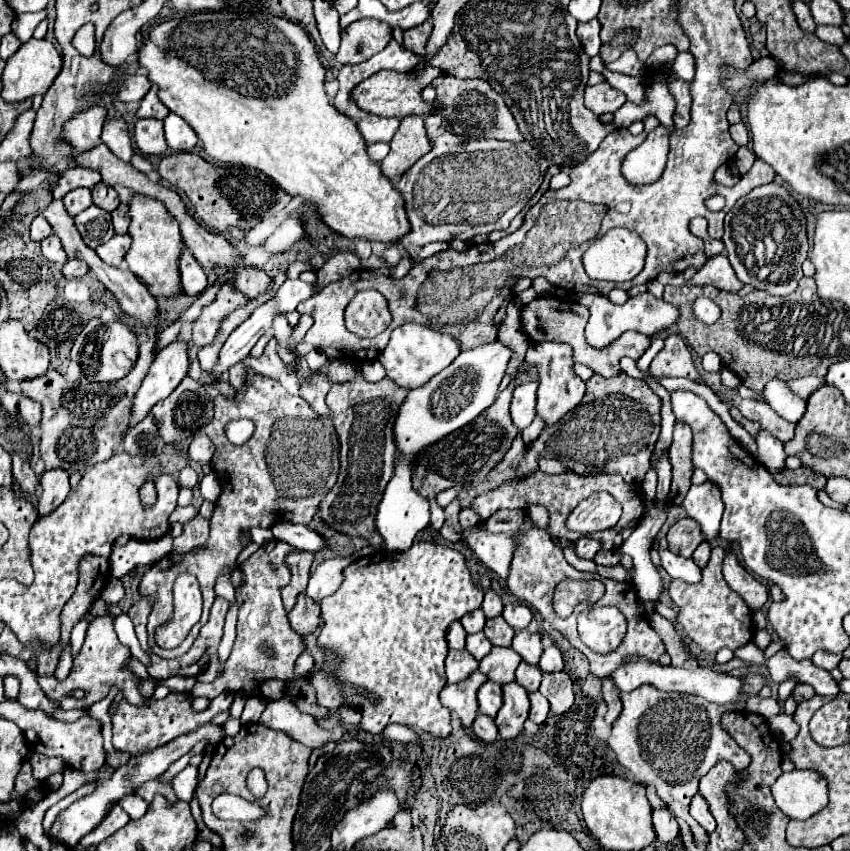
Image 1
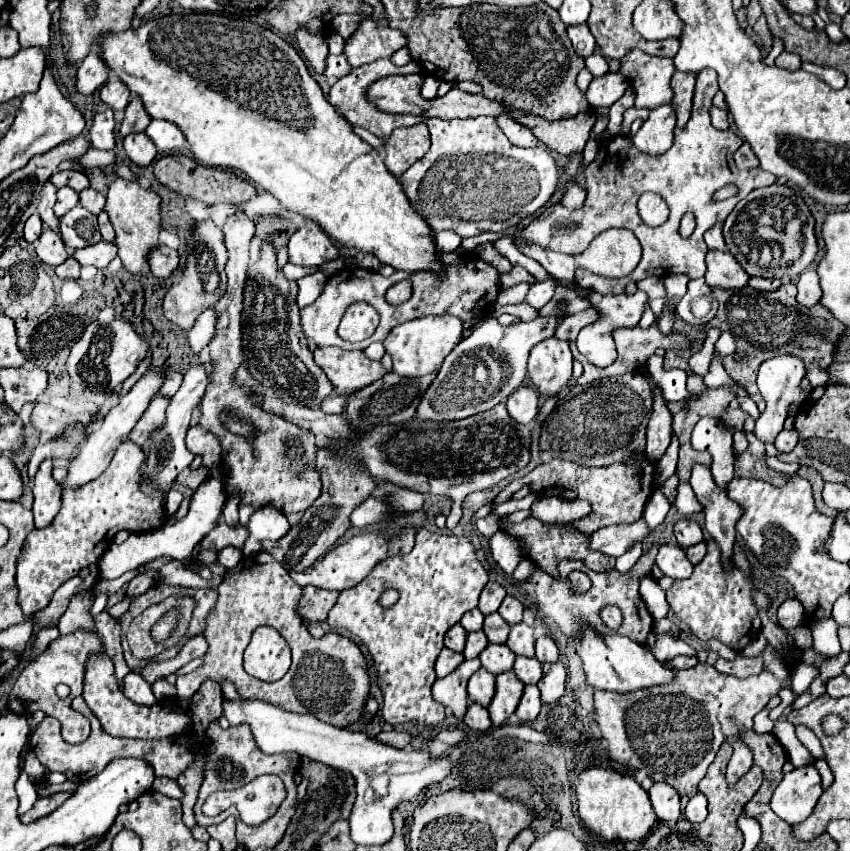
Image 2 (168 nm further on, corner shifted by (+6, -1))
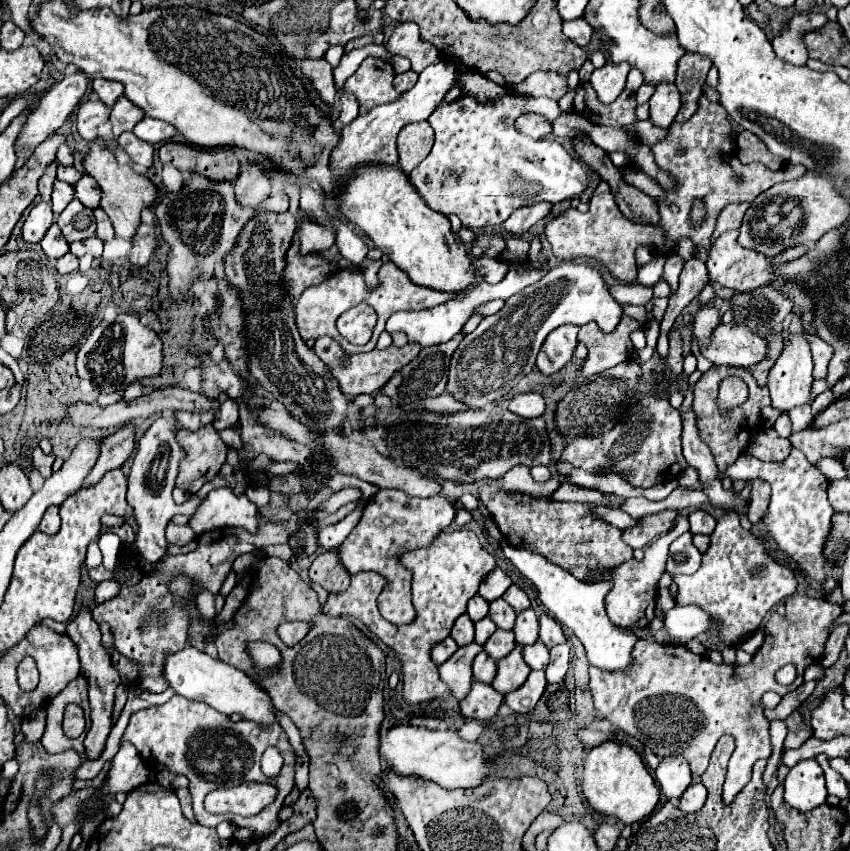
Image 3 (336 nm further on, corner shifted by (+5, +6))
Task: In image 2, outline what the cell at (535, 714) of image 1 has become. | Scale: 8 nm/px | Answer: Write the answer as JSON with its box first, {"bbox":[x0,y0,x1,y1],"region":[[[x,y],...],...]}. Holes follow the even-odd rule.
{"bbox":[516,685,540,723],"region":[[[526,685],[524,687],[524,695],[518,703],[518,709],[516,709],[516,717],[522,721],[522,723],[528,723],[528,721],[534,721],[540,713],[540,689],[536,685]]]}

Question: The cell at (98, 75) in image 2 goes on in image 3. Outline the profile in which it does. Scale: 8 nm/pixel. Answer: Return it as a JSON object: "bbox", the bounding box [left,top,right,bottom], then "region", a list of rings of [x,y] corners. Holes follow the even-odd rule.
{"bbox":[15,70,89,168],"region":[[[75,70],[75,74],[65,76],[59,84],[55,84],[55,88],[51,88],[51,90],[39,100],[37,108],[31,112],[31,116],[29,116],[29,120],[25,122],[25,128],[23,128],[23,132],[21,132],[19,140],[17,140],[19,160],[17,160],[17,166],[15,166],[15,168],[21,168],[23,162],[29,158],[29,154],[33,152],[33,148],[35,148],[39,142],[43,142],[49,134],[57,132],[57,130],[63,126],[63,122],[65,122],[67,116],[73,112],[73,108],[79,106],[83,94],[87,92],[87,86],[89,86],[89,76],[83,74],[83,70]]]}

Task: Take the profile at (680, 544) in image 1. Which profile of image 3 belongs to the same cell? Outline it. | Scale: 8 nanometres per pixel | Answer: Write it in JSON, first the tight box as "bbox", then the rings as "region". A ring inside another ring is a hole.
{"bbox":[689,510,715,534],"region":[[[695,510],[689,514],[691,534],[711,534],[715,530],[715,524],[715,518],[709,516],[705,510]]]}

